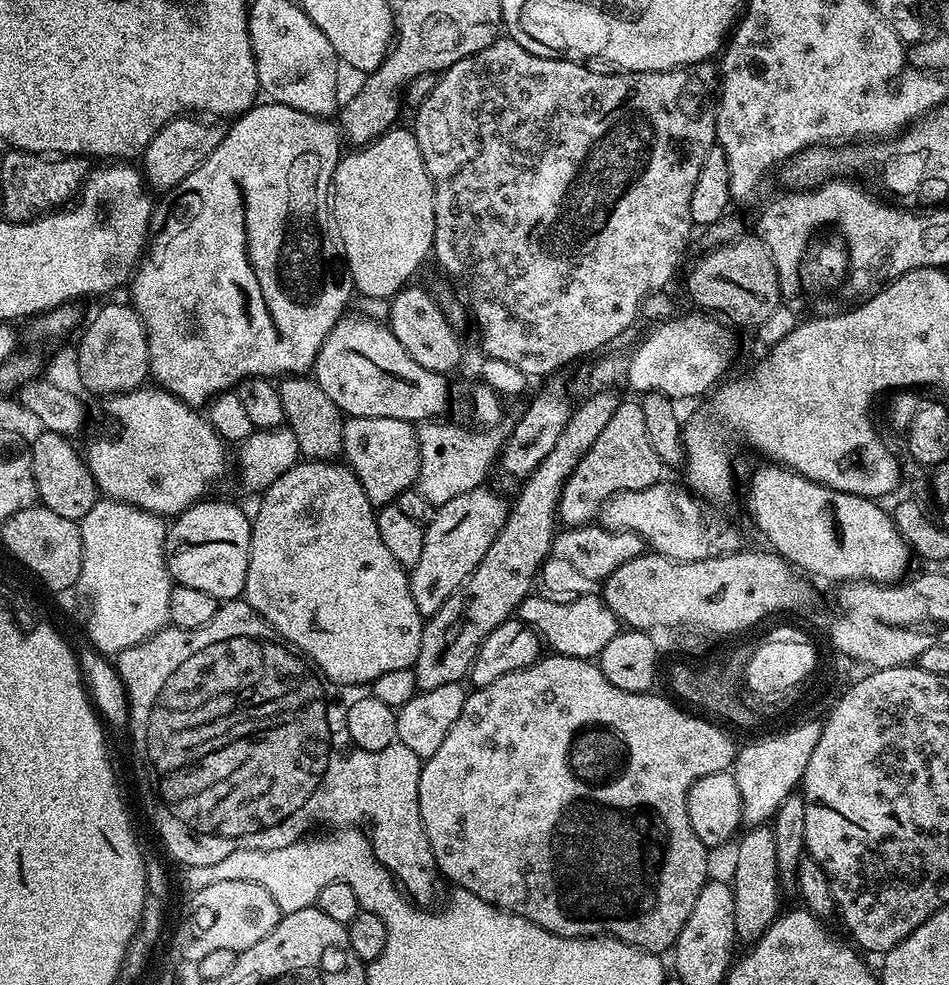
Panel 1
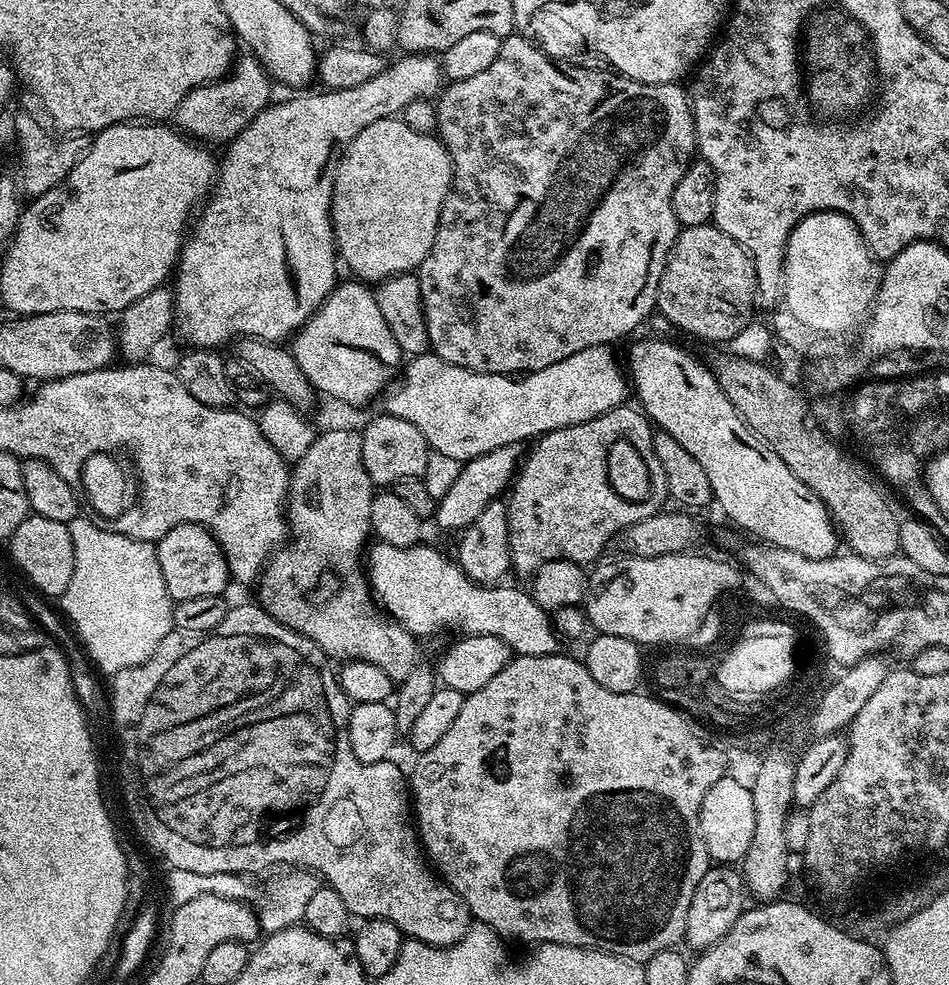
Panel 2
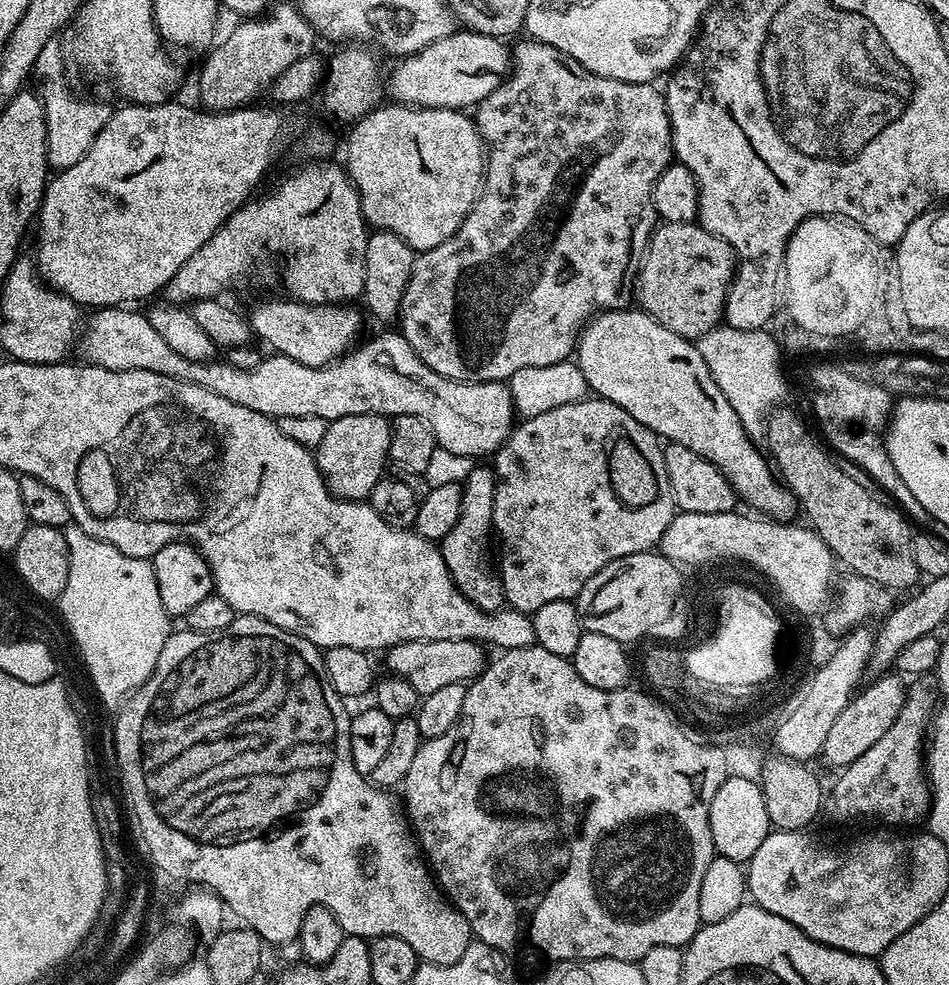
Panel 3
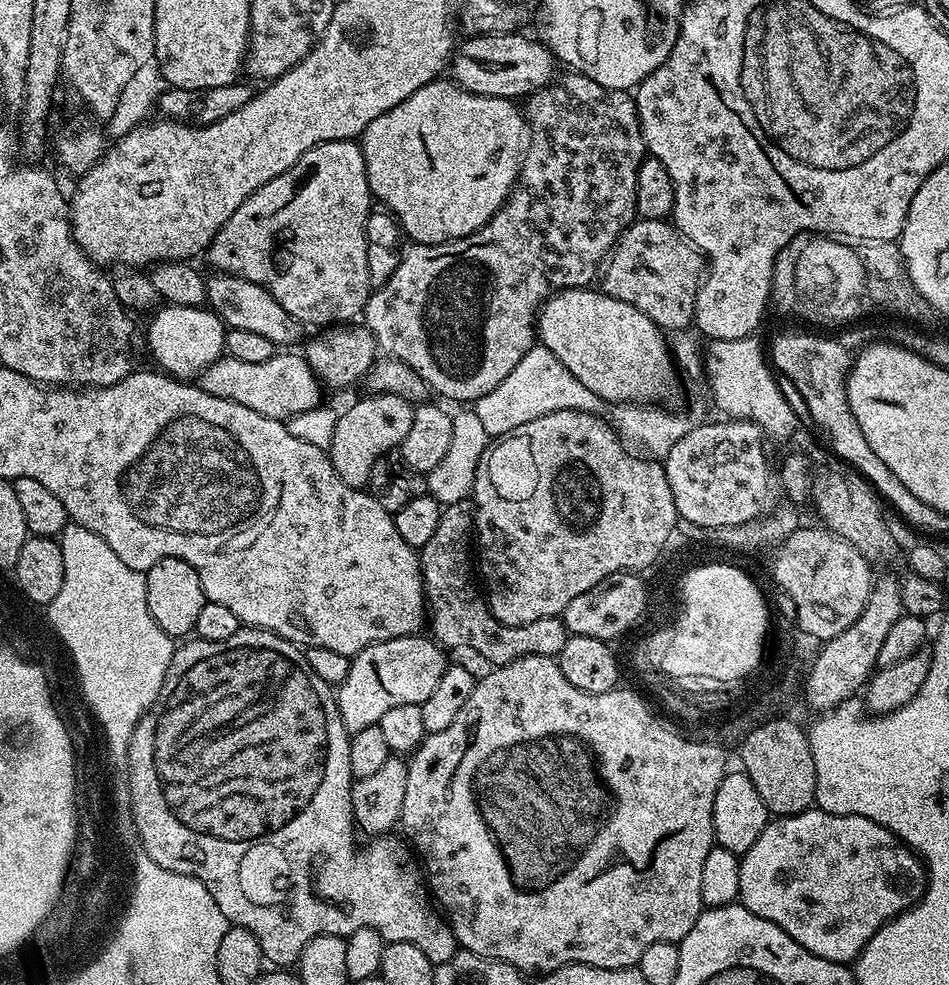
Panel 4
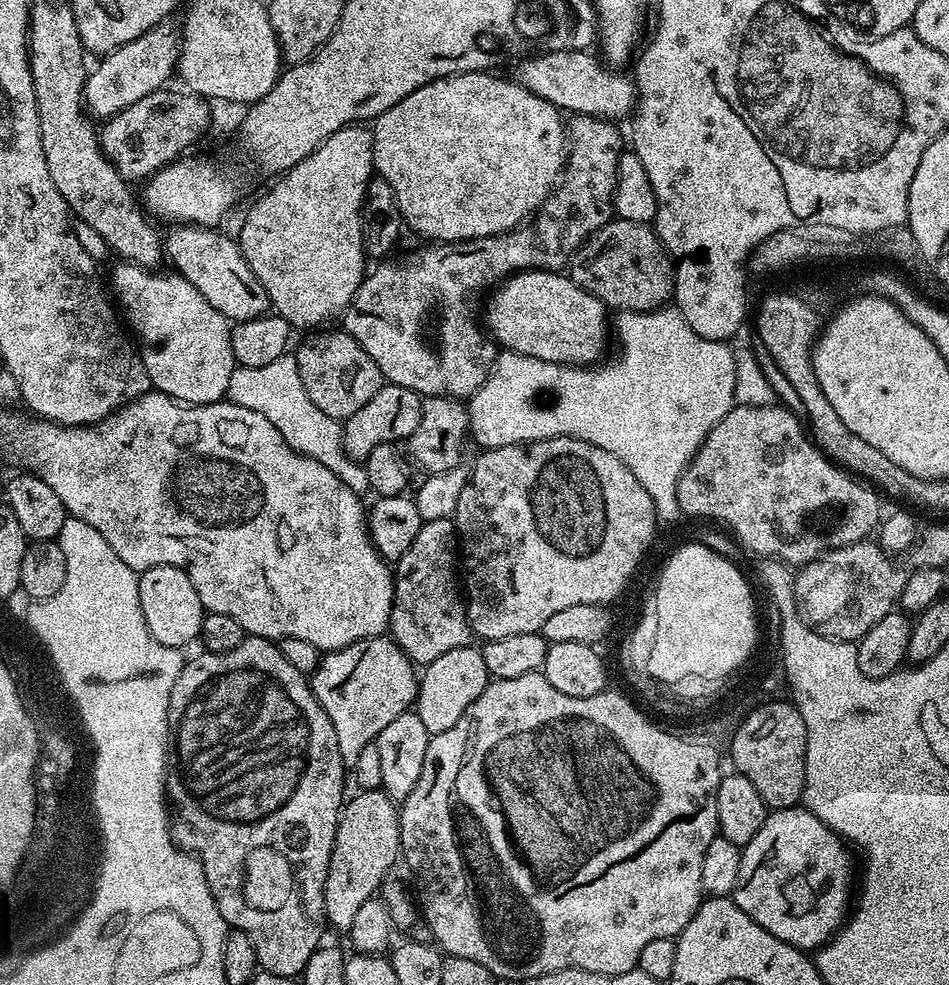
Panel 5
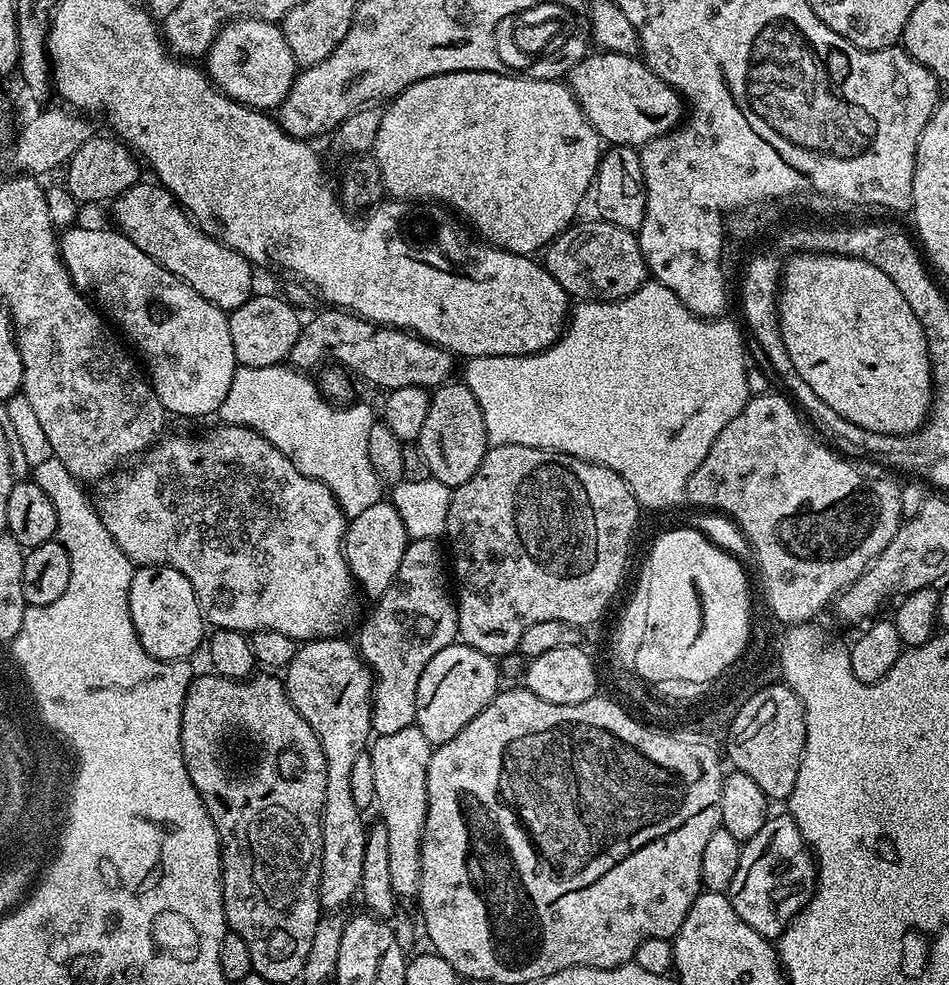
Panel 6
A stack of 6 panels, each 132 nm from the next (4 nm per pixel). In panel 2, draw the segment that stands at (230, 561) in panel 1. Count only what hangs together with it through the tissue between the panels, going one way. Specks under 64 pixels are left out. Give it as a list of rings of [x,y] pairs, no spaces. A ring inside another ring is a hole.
[[[202,525],[174,526],[174,530],[166,533],[156,544],[156,553],[162,566],[162,578],[166,582],[166,590],[173,601],[225,595],[224,587],[230,584],[228,563],[220,544]]]

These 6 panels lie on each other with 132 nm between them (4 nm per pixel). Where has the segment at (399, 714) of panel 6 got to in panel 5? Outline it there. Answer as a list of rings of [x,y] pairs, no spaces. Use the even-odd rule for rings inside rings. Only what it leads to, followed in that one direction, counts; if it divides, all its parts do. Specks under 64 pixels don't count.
[[[451,519],[424,521],[406,554],[395,561],[388,632],[417,666],[442,658],[446,650],[467,648],[473,643],[474,633],[468,624],[468,609],[458,579],[456,525]]]

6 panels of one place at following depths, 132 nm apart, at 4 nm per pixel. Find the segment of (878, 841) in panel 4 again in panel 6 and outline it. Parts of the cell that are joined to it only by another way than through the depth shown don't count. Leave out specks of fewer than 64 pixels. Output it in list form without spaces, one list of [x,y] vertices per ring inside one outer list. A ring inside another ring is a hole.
[[[772,814],[754,838],[743,841],[738,871],[726,895],[746,926],[754,926],[763,936],[779,938],[815,890],[816,862],[798,826],[787,814]]]

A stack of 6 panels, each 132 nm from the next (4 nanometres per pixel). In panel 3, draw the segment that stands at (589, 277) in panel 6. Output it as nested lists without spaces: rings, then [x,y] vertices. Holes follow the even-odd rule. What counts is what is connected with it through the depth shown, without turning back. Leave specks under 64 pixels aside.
[[[661,223],[648,240],[648,247],[639,261],[638,271],[634,276],[635,303],[643,311],[649,312],[655,320],[662,322],[666,330],[674,330],[674,334],[695,342],[702,334],[714,330],[723,321],[724,303],[728,301],[728,288],[731,287],[736,275],[737,263],[734,249],[722,238],[700,227],[699,223]]]

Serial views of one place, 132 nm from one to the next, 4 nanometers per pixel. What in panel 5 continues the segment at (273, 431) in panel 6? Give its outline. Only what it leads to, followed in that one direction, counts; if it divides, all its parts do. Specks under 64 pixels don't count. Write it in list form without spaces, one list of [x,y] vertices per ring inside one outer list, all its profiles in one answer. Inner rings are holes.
[[[285,354],[282,358],[270,362],[270,366],[251,368],[250,378],[246,381],[245,388],[248,389],[242,396],[242,403],[250,410],[262,414],[266,422],[271,422],[274,430],[282,434],[284,441],[295,452],[301,452],[304,456],[314,458],[314,462],[322,462],[322,466],[326,466],[326,470],[330,470],[339,480],[346,482],[350,490],[358,494],[369,491],[363,463],[350,459],[344,453],[344,433],[341,421],[327,417],[318,410],[303,390],[295,355]]]

